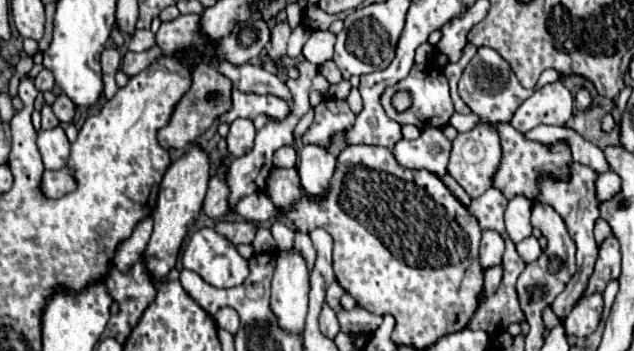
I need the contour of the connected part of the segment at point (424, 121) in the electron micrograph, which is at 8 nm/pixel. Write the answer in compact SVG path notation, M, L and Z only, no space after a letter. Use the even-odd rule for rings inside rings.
M415 64L415 66L411 68L411 72L409 72L407 78L399 80L395 86L391 86L391 88L387 88L387 90L383 92L381 104L383 104L385 112L387 112L395 122L399 122L399 124L415 124L415 126L419 126L421 130L445 126L445 124L449 122L451 114L455 112L455 110L453 110L451 96L449 96L449 84L447 84L445 74L443 74L441 70L437 72L437 68L433 68L433 66L429 66L429 64L425 64L425 66ZM395 92L407 92L407 94L411 96L411 106L409 106L405 112L397 112L397 110L393 108L391 98L393 98Z

